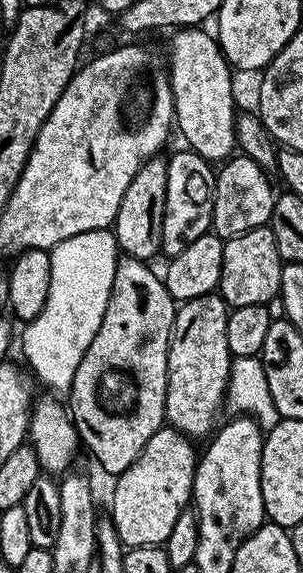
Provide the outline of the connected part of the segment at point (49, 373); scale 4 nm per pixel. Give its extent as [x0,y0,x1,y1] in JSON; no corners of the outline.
[23,229,117,395]

